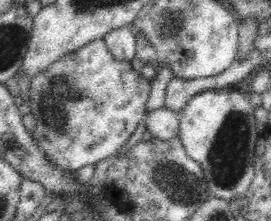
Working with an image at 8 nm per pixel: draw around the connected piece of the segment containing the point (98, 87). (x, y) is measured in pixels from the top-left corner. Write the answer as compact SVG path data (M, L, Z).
M103 38L96 39L92 43L84 47L80 47L78 51L74 51L72 54L64 55L62 59L54 61L46 71L38 73L36 77L31 78L31 113L36 119L36 128L31 134L34 143L45 153L44 159L49 161L50 165L57 167L60 171L76 171L76 169L82 169L86 165L95 165L98 162L106 159L112 155L115 155L116 151L126 143L126 140L138 129L138 125L145 118L145 112L147 111L146 104L148 103L148 96L150 95L151 80L143 77L140 70L134 70L130 62L124 60L118 61L108 51L106 44L103 42Z

